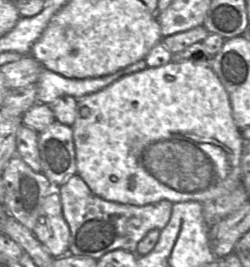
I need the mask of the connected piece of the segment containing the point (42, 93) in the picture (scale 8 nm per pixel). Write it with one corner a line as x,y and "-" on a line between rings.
143,59
113,74
84,79
66,78
44,67
36,82
37,102
52,105
57,98
64,95
80,99
102,90
125,75
144,70
147,67
145,59

